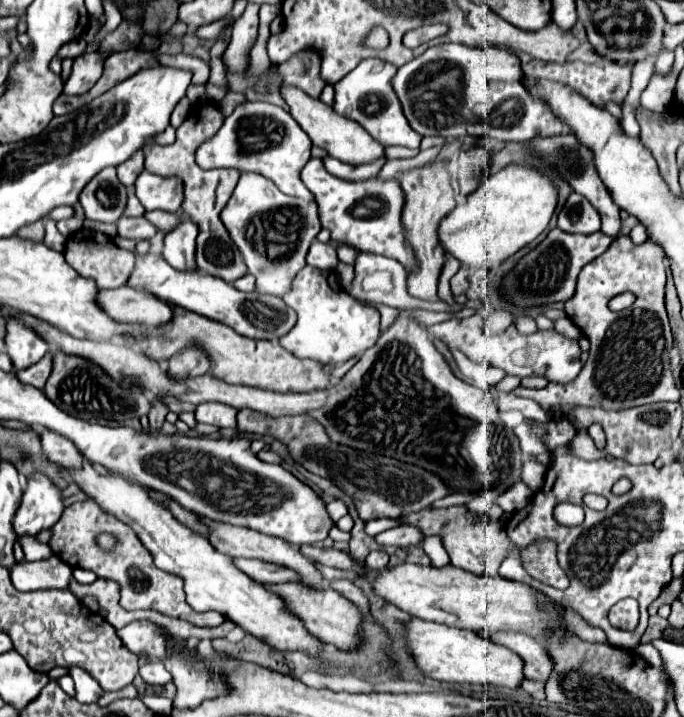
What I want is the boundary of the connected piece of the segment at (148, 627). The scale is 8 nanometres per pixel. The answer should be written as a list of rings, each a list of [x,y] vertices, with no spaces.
[[[130,622],[116,632],[124,646],[134,654],[144,654],[152,660],[166,660],[166,638],[152,622]]]

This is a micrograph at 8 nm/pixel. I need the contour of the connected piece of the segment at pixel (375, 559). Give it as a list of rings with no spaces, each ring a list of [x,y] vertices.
[[[374,550],[374,552],[370,552],[368,558],[366,558],[366,568],[368,568],[370,572],[384,570],[386,564],[388,564],[388,554],[382,552],[382,550]]]

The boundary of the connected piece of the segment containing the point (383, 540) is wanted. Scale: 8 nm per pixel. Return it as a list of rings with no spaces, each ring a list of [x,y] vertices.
[[[398,526],[376,534],[374,540],[378,546],[402,548],[402,546],[410,546],[412,542],[420,542],[420,532],[414,526]]]

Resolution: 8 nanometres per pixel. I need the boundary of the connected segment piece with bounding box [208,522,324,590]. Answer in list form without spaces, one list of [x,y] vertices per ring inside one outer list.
[[[208,522],[212,526],[212,544],[216,546],[216,550],[220,550],[222,554],[228,554],[228,556],[240,556],[240,558],[258,558],[262,562],[270,562],[270,564],[276,564],[276,566],[284,566],[284,568],[290,568],[298,574],[298,582],[308,586],[310,590],[322,590],[324,588],[324,576],[322,572],[316,568],[316,564],[312,560],[308,560],[296,546],[292,546],[290,542],[284,542],[282,538],[274,538],[274,536],[266,536],[266,534],[260,534],[256,530],[250,530],[250,528],[238,528],[238,526],[228,526],[228,524],[222,524],[222,522]]]

